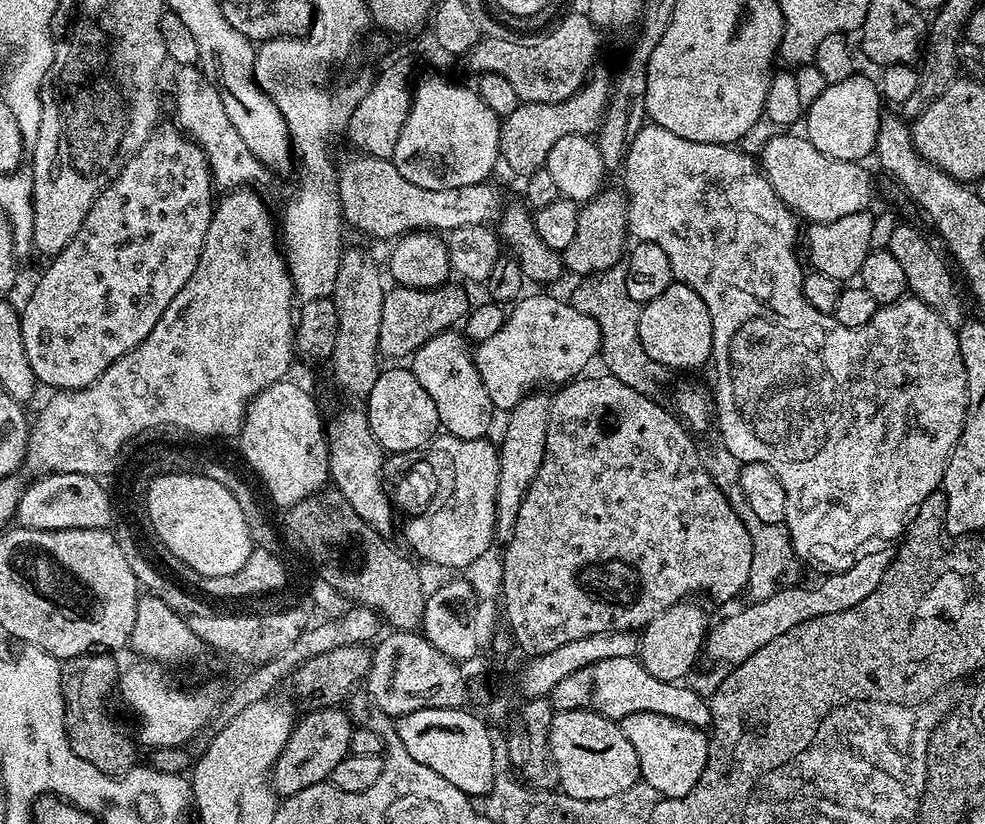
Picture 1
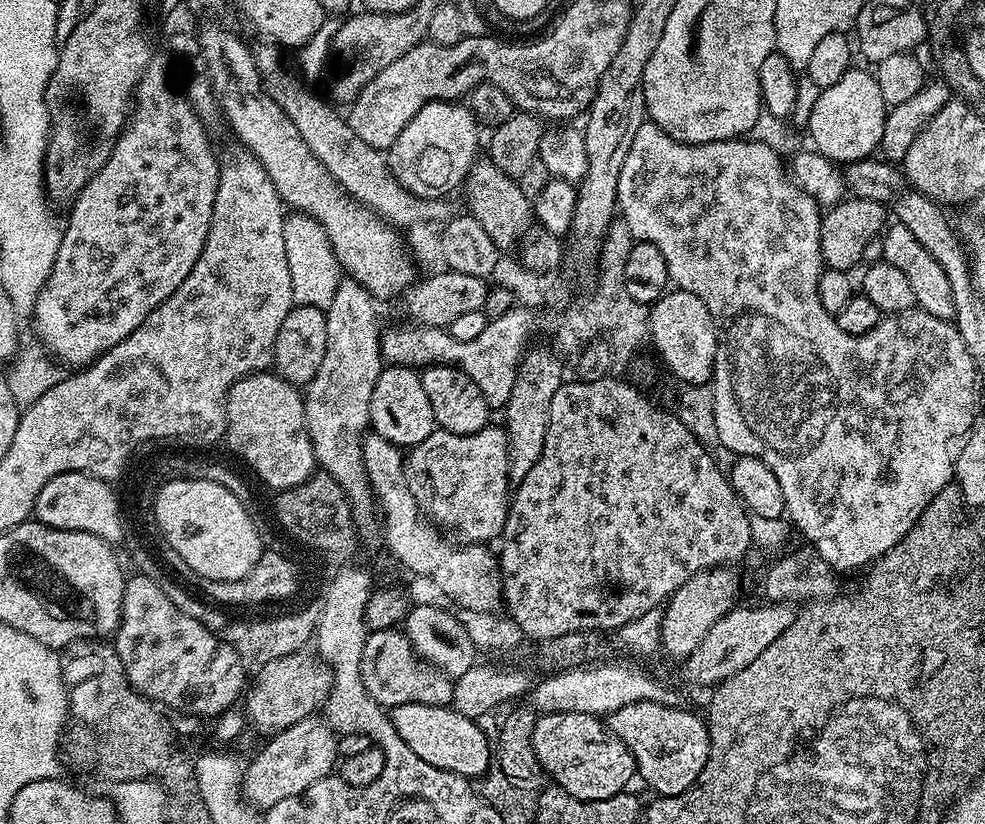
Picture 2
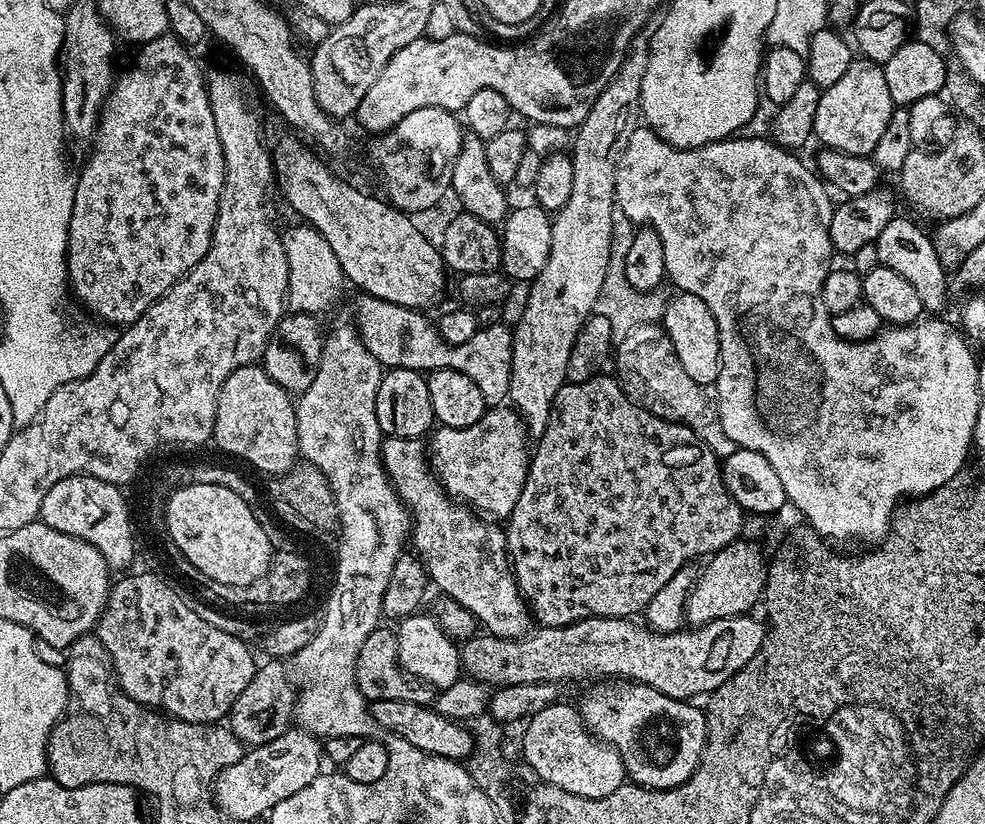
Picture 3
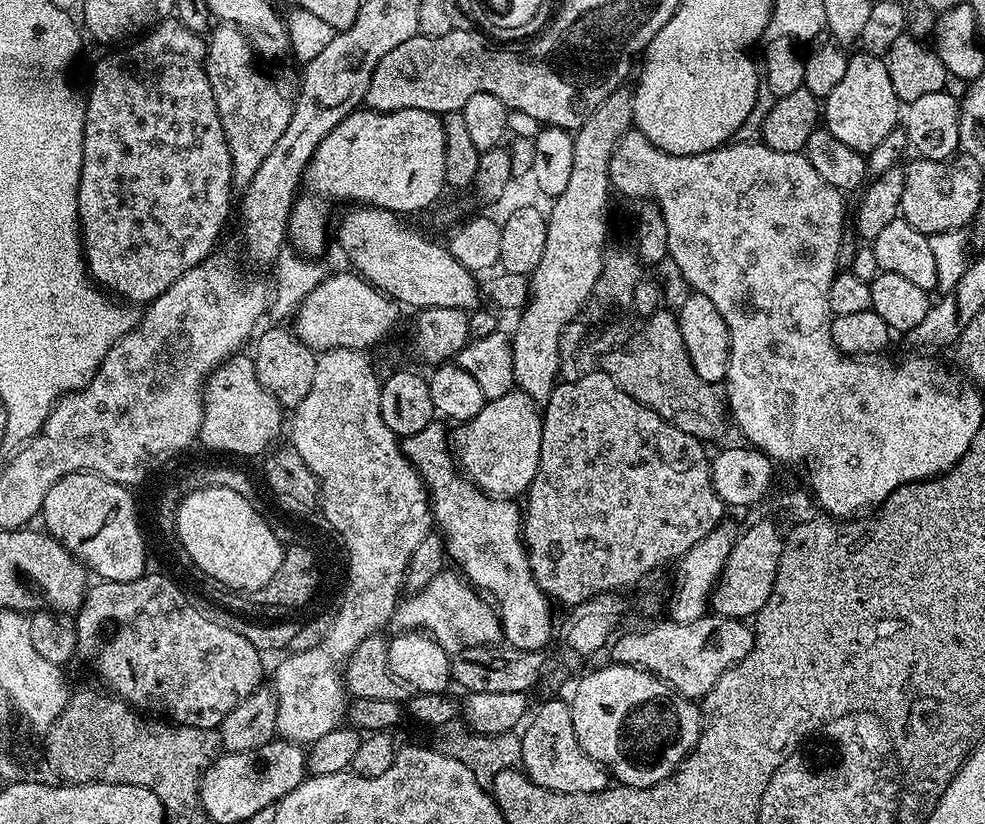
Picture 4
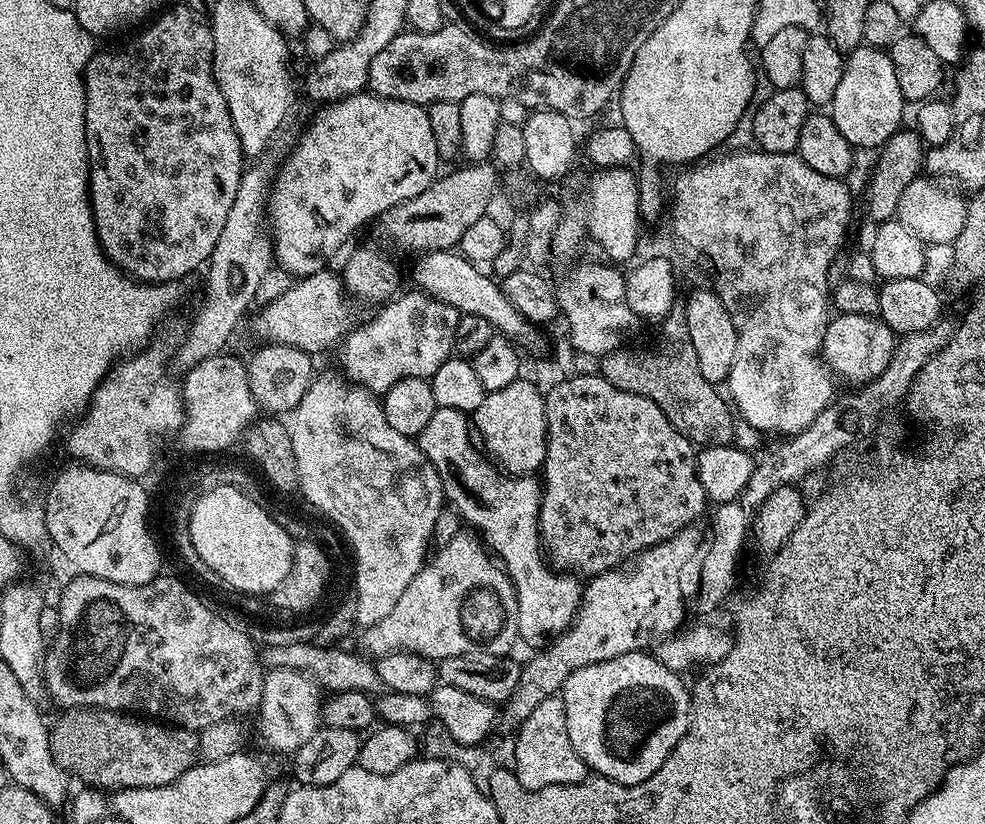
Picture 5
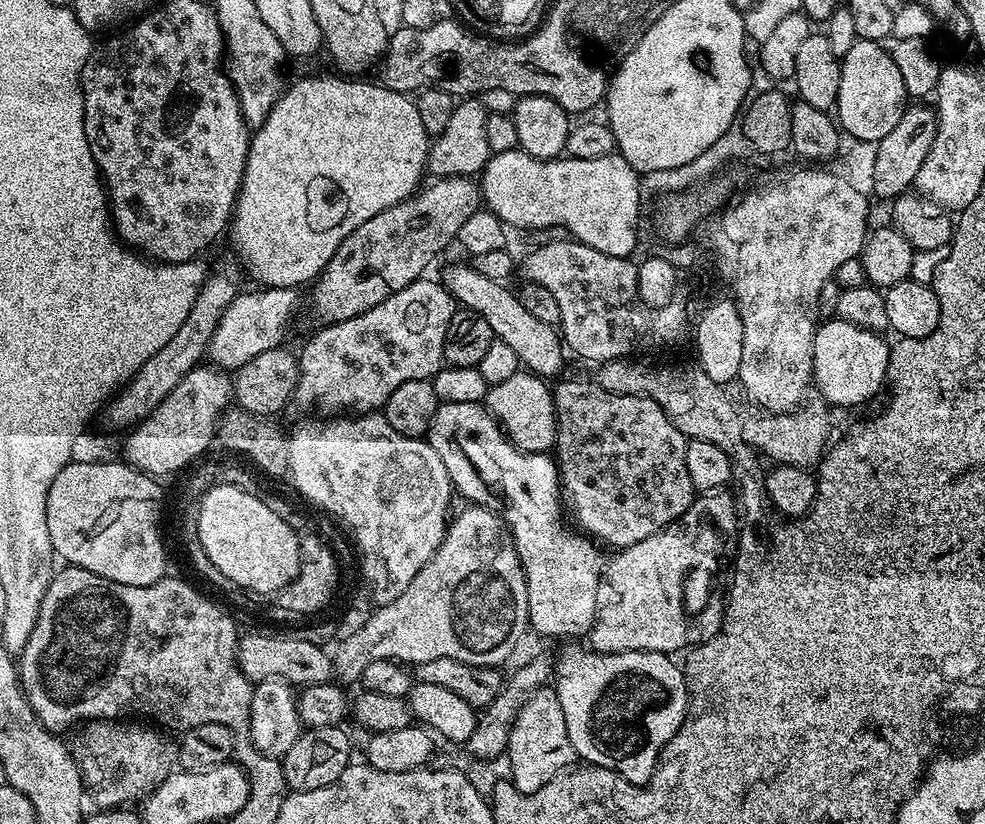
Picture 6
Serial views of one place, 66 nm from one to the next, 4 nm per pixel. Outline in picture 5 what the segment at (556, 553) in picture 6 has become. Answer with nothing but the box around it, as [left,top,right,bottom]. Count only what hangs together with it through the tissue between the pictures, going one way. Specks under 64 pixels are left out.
[418,408,581,650]

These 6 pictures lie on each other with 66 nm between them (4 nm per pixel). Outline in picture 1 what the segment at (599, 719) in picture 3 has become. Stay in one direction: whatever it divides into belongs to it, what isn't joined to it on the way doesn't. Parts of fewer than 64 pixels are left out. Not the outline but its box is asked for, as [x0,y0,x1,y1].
[619,712,710,800]

